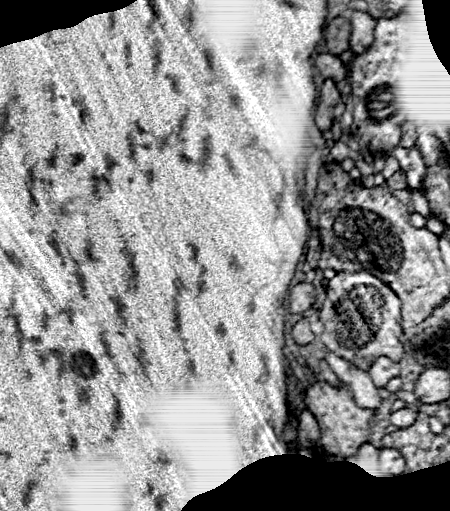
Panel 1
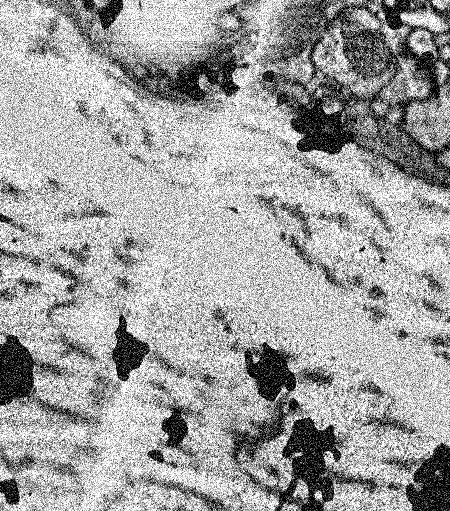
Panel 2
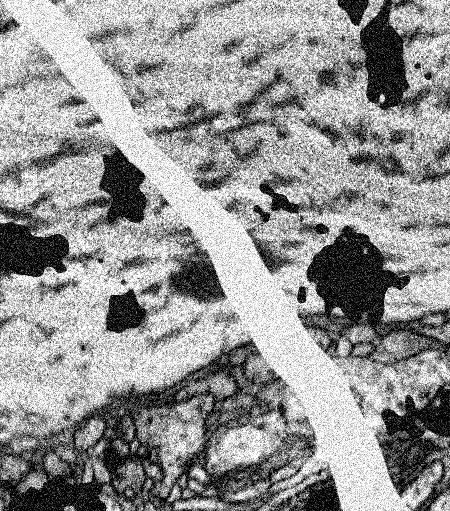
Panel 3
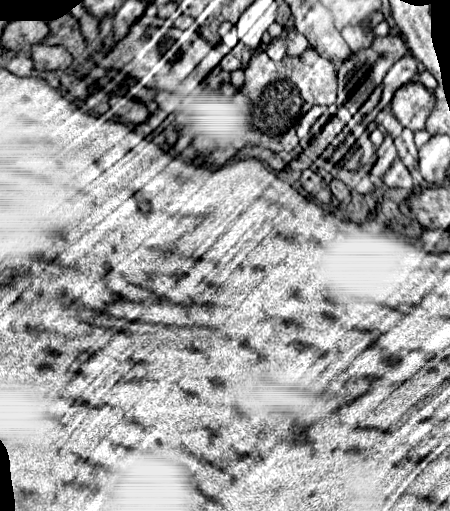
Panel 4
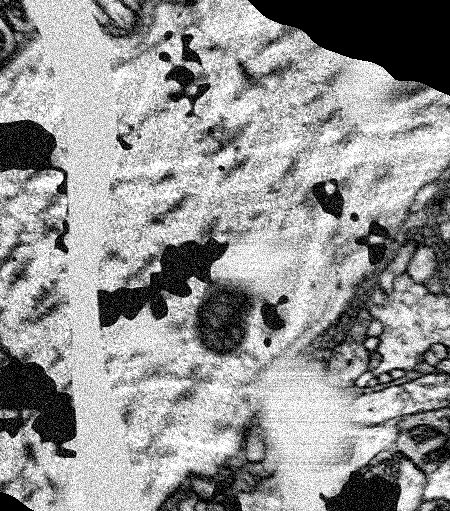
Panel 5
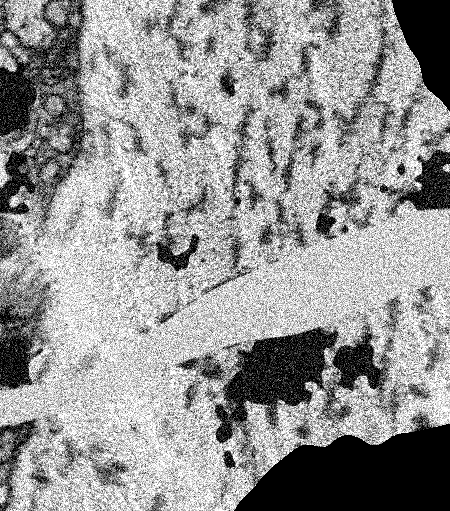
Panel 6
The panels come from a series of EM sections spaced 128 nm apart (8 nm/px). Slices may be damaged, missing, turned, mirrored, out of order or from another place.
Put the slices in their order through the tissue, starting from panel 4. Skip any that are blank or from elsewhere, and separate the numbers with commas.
4, 6, 1, 2, 3, 5

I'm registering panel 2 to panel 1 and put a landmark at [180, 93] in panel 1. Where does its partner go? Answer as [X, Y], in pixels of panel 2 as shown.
[57, 240]

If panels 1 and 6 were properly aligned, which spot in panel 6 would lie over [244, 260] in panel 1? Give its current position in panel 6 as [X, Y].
[126, 203]

